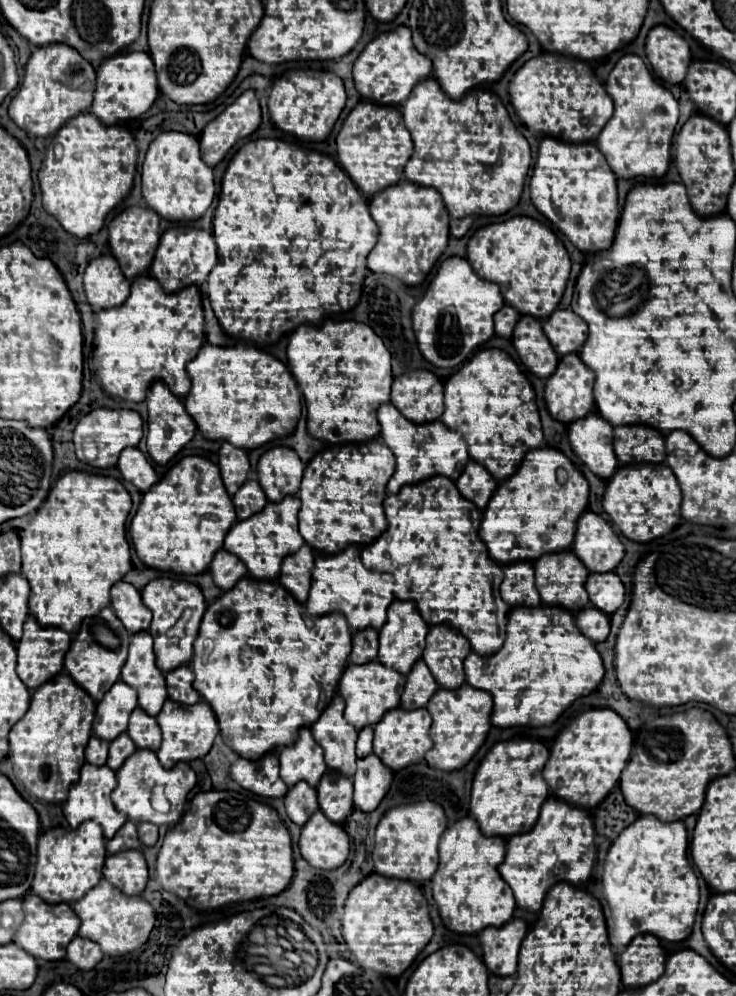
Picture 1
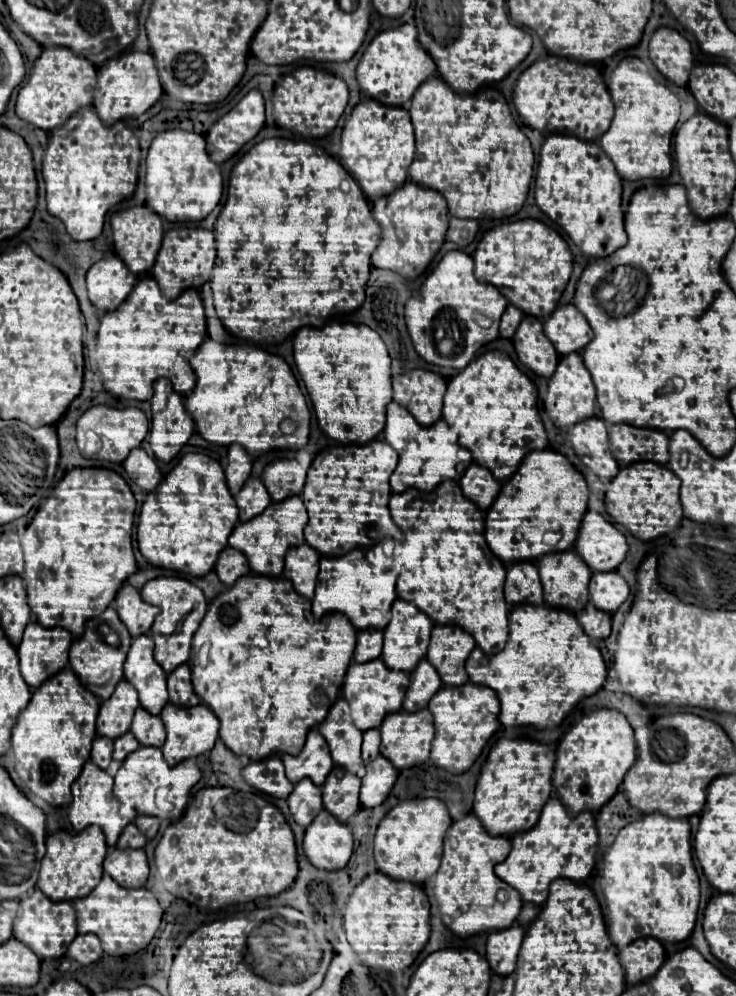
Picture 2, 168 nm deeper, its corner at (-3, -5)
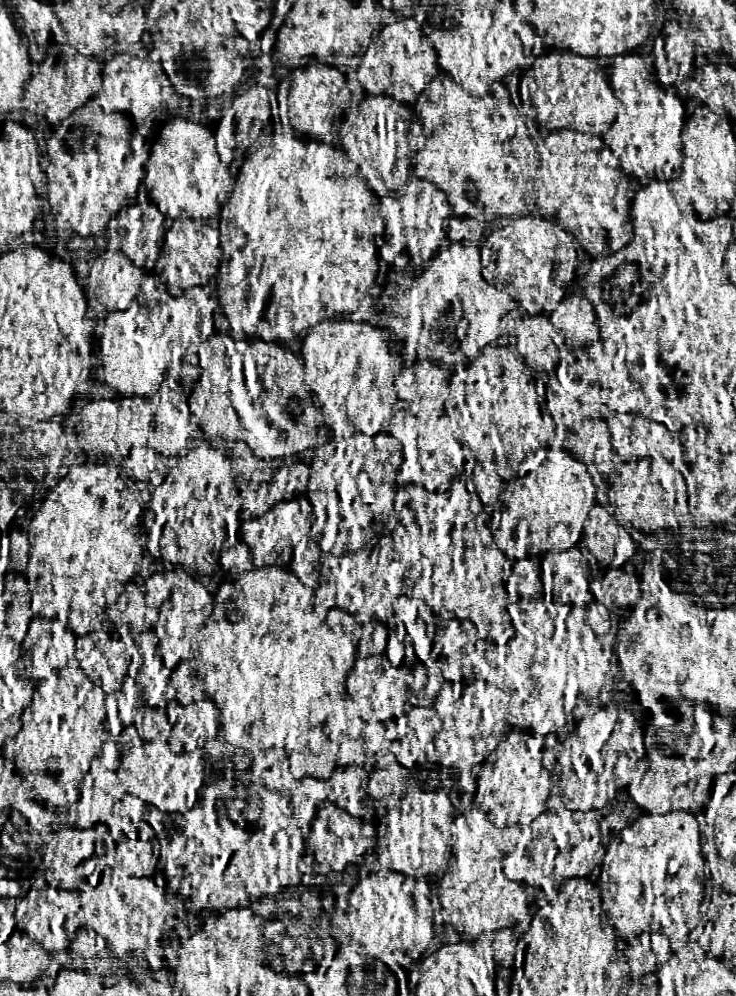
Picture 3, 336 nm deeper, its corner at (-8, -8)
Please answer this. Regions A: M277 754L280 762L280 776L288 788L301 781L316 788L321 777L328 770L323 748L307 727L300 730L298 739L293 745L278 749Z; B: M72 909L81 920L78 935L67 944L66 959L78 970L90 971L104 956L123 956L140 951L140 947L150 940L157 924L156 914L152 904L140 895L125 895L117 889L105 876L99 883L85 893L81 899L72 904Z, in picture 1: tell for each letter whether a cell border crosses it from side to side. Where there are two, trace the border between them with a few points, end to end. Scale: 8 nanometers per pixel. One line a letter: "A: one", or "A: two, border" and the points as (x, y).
A: one
B: two, border (78, 935), (94, 941), (104, 955)

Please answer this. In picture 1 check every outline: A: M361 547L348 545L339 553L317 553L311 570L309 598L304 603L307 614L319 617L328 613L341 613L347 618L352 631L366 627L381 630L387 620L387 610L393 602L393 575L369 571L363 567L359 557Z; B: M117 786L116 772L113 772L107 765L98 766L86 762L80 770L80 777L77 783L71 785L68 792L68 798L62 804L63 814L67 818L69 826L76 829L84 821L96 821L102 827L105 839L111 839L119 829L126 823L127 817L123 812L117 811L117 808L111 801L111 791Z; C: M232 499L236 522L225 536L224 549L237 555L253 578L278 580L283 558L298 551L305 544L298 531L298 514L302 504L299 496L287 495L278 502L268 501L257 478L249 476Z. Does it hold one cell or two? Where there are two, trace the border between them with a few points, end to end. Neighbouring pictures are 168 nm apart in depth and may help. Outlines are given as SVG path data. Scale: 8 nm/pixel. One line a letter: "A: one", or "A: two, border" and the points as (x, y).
A: one
B: one
C: two, border (268, 501), (254, 514), (247, 518), (236, 520)

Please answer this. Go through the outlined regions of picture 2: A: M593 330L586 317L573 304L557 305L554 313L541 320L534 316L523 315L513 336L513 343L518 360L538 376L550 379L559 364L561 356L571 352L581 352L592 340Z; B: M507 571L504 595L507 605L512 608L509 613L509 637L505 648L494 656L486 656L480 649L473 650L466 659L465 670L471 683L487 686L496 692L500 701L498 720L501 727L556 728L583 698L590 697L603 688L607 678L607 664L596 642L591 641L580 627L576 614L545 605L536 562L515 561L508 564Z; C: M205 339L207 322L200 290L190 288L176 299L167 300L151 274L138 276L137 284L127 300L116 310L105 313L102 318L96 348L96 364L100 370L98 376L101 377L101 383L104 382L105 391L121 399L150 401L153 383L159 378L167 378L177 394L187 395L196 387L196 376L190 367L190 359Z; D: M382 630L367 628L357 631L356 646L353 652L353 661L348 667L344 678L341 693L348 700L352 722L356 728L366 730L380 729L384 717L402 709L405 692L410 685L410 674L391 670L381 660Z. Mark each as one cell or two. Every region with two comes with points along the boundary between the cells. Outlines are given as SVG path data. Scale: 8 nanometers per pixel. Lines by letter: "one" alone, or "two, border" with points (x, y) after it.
A: two, border (544, 320), (542, 323), (543, 333), (561, 355)
B: two, border (544, 605), (519, 603), (511, 606)
C: one
D: two, border (380, 658), (376, 657), (366, 662), (353, 661)

